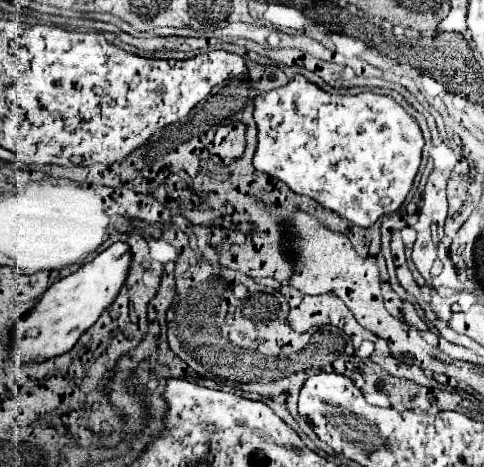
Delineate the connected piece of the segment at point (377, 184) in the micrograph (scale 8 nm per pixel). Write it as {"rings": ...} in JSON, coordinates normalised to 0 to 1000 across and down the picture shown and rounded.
{"rings":[[[616,158],[603,180],[595,176],[545,206],[529,206],[525,257],[533,270],[533,308],[521,338],[529,364],[583,385],[607,411],[649,424],[669,445],[752,488],[769,484],[785,463],[814,454],[835,433],[868,355],[872,283],[860,257],[806,206],[764,197],[736,206],[682,201]]]}

